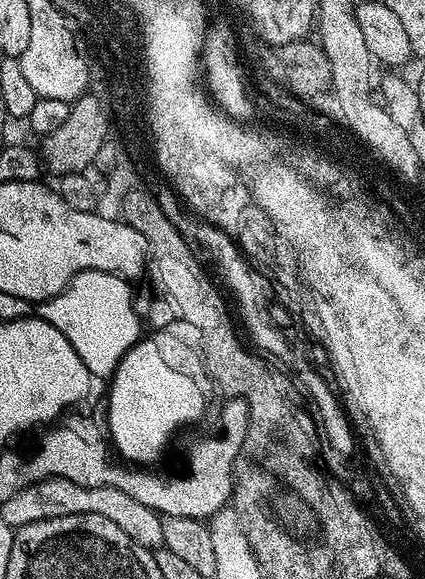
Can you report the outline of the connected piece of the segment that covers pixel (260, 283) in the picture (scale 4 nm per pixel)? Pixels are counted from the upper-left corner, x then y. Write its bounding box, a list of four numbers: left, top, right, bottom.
[175,211,363,496]

